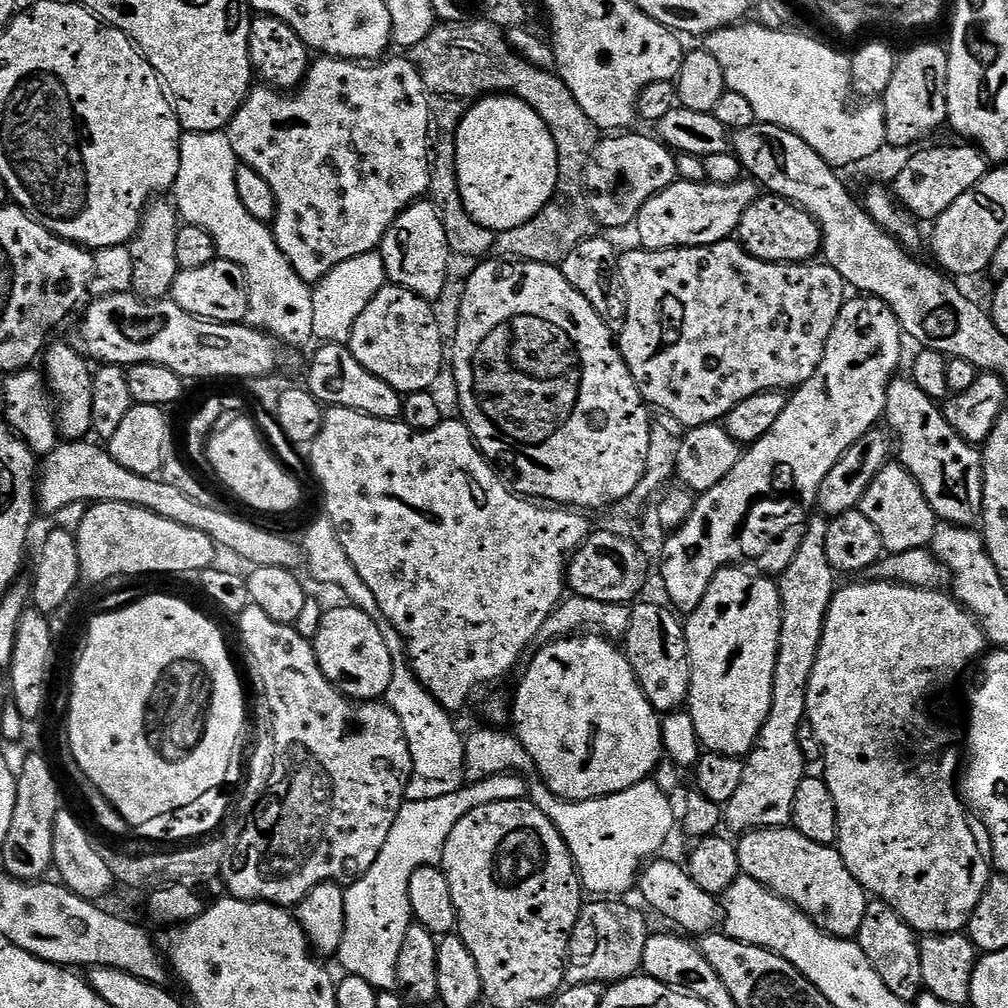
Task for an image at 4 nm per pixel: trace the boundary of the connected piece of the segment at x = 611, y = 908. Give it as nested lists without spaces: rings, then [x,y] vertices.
[[[596,898],[593,904],[585,903],[580,910],[580,917],[572,931],[568,943],[568,958],[566,961],[566,980],[568,984],[603,984],[624,980],[628,976],[635,976],[641,971],[644,963],[644,951],[650,935],[648,924],[644,916],[636,908],[628,904],[620,904],[616,898]]]

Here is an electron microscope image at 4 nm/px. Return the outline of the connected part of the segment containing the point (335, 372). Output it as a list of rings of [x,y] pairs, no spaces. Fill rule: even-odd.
[[[321,343],[318,348],[320,349],[312,356],[306,382],[306,388],[313,398],[328,408],[349,408],[370,414],[374,418],[400,420],[404,402],[401,393],[396,392],[394,386],[370,374],[370,370],[366,370],[366,366],[362,366],[344,344]]]

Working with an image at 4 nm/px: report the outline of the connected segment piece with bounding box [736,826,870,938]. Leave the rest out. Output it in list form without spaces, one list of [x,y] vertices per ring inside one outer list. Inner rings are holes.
[[[785,826],[758,828],[754,832],[743,833],[736,844],[736,853],[743,875],[754,878],[774,894],[788,900],[799,912],[806,913],[823,932],[829,932],[831,936],[855,937],[857,930],[862,926],[862,918],[866,918],[866,906],[870,903],[870,897],[856,881],[854,874],[846,870],[846,862],[842,862],[835,847],[810,842],[810,838],[806,838],[795,828]]]

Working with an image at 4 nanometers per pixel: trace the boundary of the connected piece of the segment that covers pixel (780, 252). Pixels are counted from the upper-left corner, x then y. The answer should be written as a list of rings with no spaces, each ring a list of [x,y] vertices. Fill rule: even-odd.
[[[771,194],[761,195],[748,207],[746,214],[742,214],[738,240],[744,251],[750,253],[754,258],[765,260],[771,264],[802,264],[819,257],[822,252],[820,227],[816,225],[815,218],[808,212],[802,211],[797,204],[792,204],[781,196]]]

